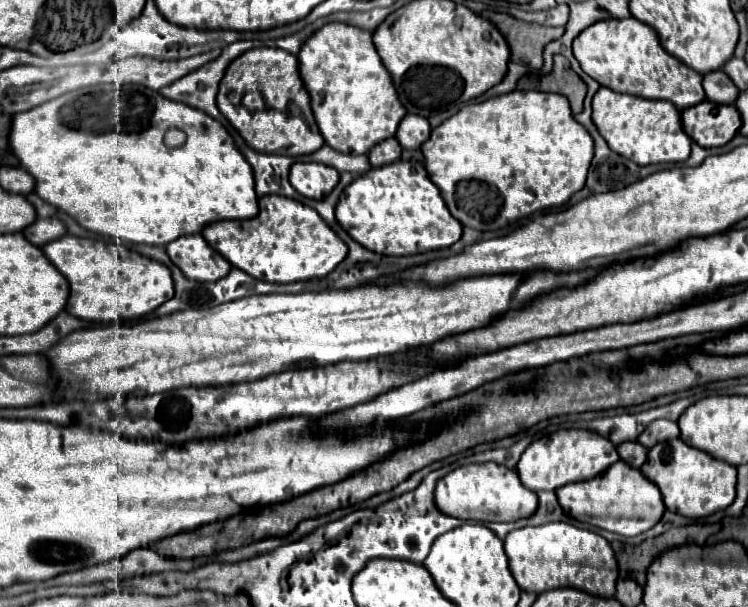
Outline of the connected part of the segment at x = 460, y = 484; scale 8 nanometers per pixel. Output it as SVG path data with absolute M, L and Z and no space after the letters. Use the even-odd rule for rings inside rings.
M475 463L475 465L463 465L443 479L439 479L435 489L435 503L437 507L459 519L471 519L471 521L517 521L521 517L529 517L535 513L537 507L537 493L523 487L517 471L507 469L499 463Z

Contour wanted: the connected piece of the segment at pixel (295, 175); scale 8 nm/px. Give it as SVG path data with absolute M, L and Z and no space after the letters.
M295 163L291 165L289 181L301 195L309 199L323 199L339 181L339 173L321 163Z

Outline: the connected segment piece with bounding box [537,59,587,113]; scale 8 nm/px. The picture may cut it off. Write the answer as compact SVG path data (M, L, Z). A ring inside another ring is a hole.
M563 59L553 63L551 73L539 77L539 87L537 89L555 93L555 87L561 95L565 95L569 99L573 113L579 113L583 109L583 99L585 99L585 93L587 93L587 85L583 83L583 79L575 71L571 71L569 63L565 63Z

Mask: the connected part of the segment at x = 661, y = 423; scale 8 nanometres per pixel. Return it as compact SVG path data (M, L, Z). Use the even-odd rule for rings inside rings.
M659 419L659 421L653 421L641 435L639 435L639 443L645 445L647 449L651 449L655 443L661 443L661 441L667 441L667 439L675 439L679 437L679 427L677 423L673 421L667 421L667 419Z

